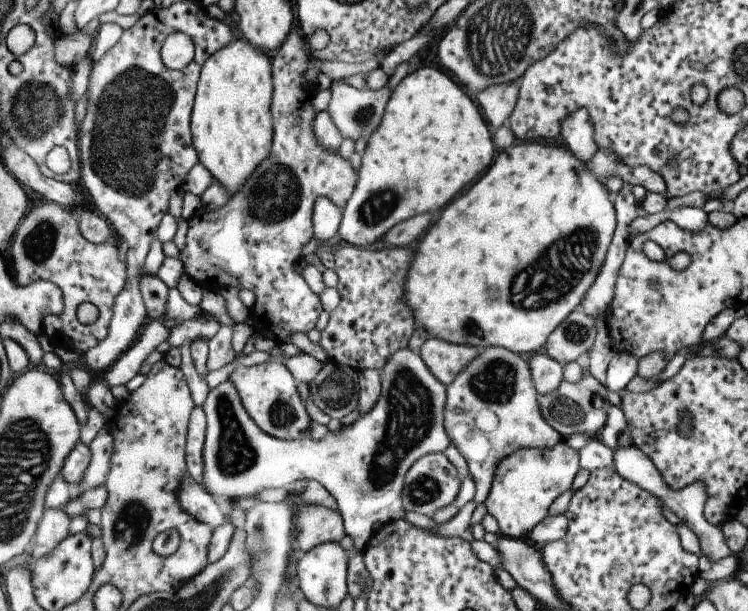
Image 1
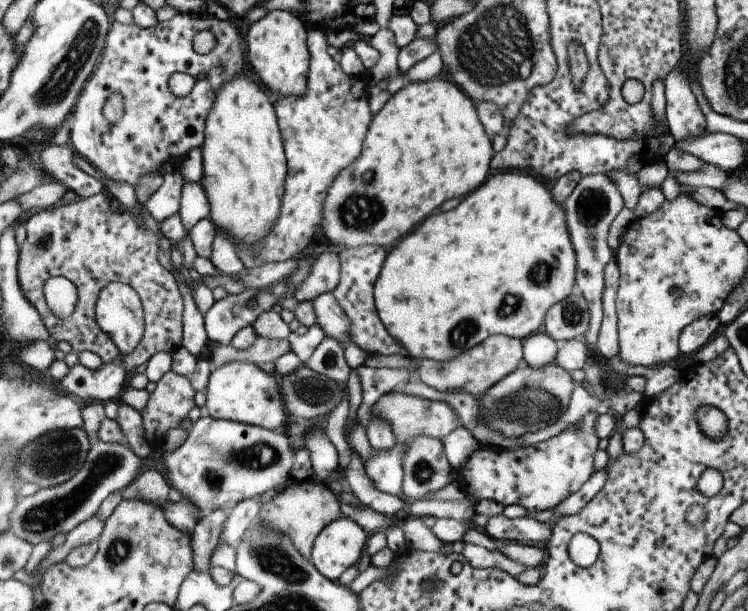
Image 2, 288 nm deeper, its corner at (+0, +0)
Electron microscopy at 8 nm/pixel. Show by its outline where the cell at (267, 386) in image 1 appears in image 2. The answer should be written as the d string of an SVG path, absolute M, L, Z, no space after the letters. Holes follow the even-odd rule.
M233 362L233 364L225 364L221 368L215 368L205 396L207 396L205 406L207 406L211 418L241 422L241 424L249 424L249 426L261 426L267 430L277 430L287 424L281 386L277 386L275 378L269 376L267 372L263 372L255 364Z

